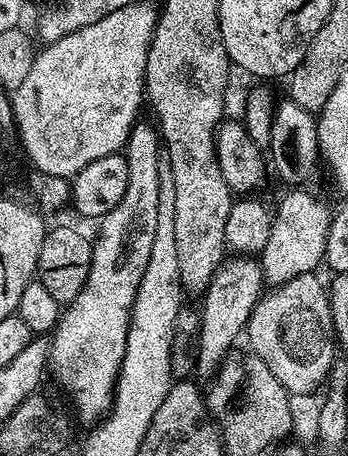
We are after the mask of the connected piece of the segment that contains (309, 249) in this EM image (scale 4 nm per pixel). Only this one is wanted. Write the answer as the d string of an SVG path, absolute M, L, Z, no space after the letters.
M290 189L286 196L275 206L270 220L270 232L268 233L268 245L260 253L262 265L262 278L267 284L277 285L286 283L292 277L298 277L317 268L317 263L323 262L326 253L326 238L330 232L332 207L329 207L322 199L317 199L310 189Z

